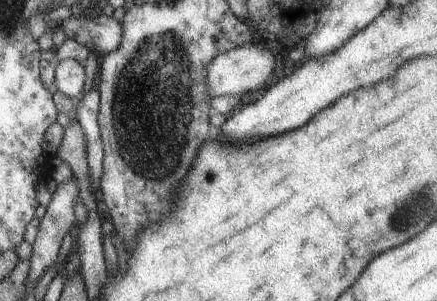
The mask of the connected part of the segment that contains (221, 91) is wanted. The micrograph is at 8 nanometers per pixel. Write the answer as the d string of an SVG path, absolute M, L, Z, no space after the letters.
M259 40L225 51L207 65L207 93L212 98L235 95L241 97L246 93L251 93L271 79L275 71L275 63L277 63L275 60L272 52Z

